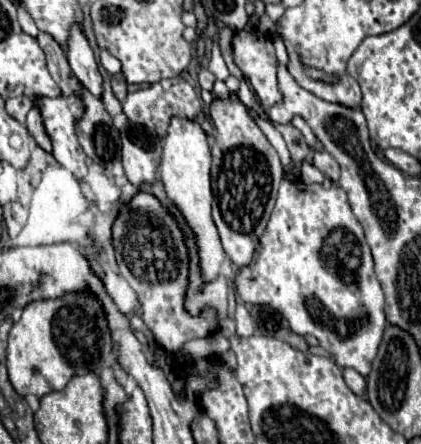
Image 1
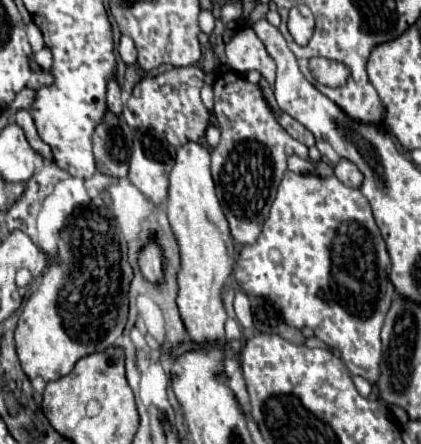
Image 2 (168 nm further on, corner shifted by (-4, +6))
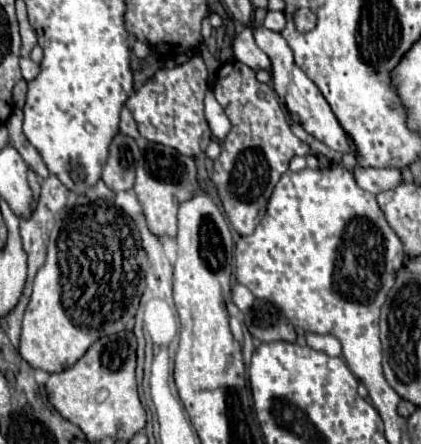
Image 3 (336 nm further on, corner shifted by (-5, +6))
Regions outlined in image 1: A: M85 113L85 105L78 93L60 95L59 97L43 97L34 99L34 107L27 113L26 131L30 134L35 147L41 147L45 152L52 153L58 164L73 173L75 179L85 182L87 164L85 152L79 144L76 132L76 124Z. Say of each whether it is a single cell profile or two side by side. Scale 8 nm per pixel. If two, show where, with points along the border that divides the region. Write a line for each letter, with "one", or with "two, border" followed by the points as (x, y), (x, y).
A: two, border (34, 107), (37, 108), (44, 132), (51, 144), (52, 152)

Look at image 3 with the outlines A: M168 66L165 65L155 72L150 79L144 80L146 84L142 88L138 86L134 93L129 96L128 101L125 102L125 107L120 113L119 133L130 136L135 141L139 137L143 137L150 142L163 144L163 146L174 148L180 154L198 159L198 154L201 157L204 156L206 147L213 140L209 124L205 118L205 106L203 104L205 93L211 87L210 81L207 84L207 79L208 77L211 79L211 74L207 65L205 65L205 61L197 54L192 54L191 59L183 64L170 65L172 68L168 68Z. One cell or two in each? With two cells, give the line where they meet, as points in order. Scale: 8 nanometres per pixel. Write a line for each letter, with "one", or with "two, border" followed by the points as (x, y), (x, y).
A: two, border (125, 106), (135, 121), (141, 136)

